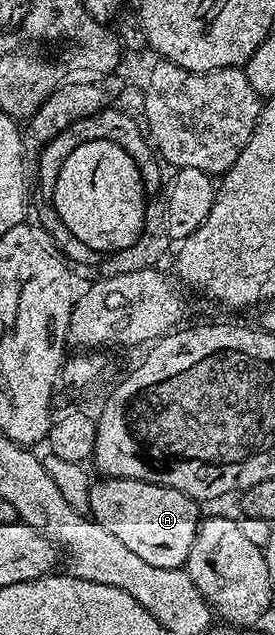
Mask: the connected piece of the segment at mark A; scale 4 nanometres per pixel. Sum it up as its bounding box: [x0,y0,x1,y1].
[87,477,201,569]

